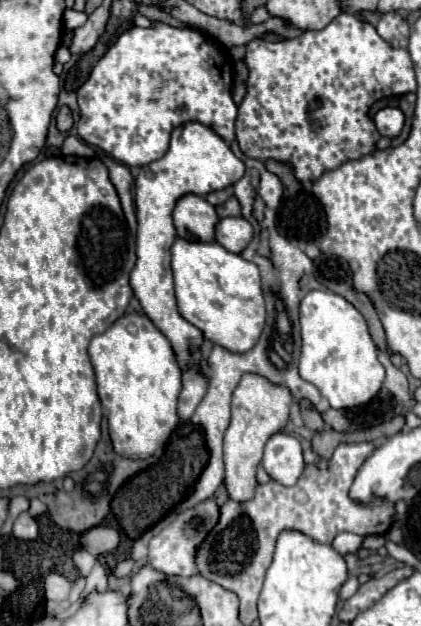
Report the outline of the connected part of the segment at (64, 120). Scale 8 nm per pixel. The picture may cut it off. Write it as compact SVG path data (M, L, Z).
M60 106L58 116L56 116L56 124L58 124L58 130L62 130L62 132L68 132L72 128L74 122L72 122L72 112L68 106Z

